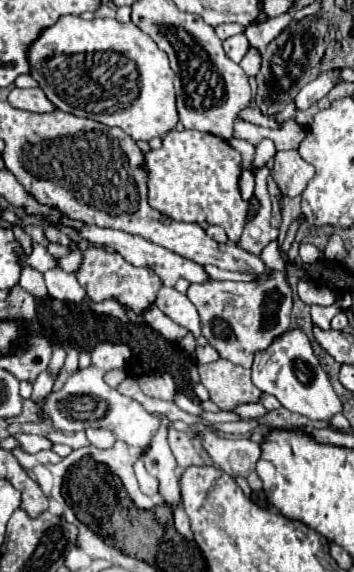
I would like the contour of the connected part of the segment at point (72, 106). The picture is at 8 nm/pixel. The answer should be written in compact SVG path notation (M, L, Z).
M61 16L31 42L27 60L33 80L67 114L117 126L133 140L145 142L155 136L163 138L179 122L173 70L169 68L167 54L133 22L121 24L115 18L83 20L81 16Z

